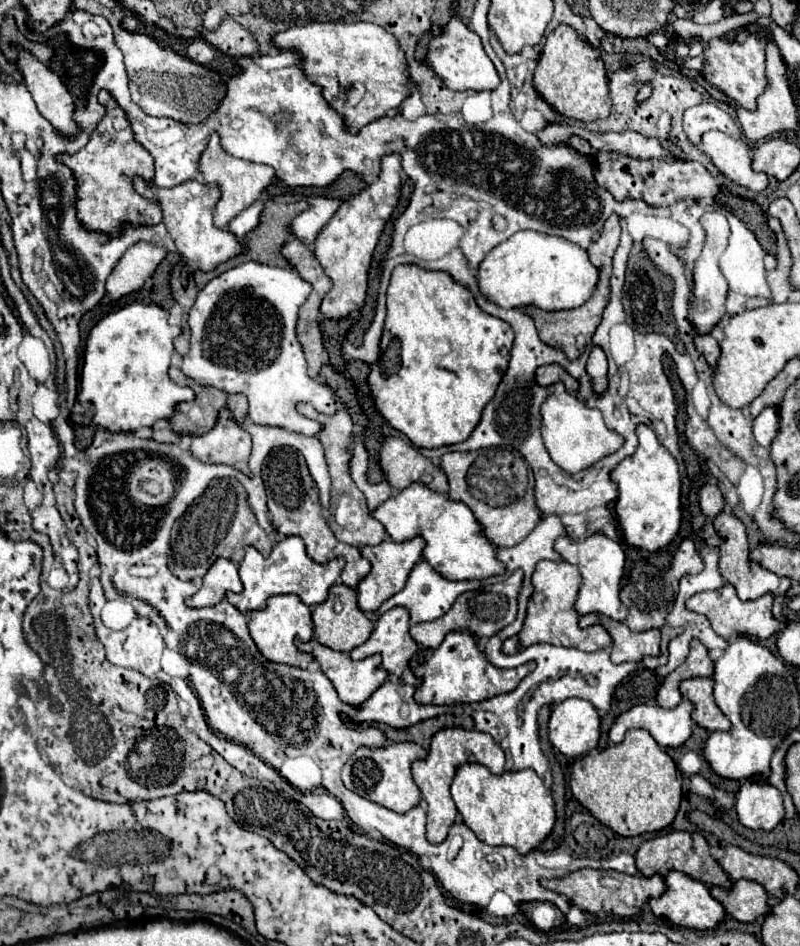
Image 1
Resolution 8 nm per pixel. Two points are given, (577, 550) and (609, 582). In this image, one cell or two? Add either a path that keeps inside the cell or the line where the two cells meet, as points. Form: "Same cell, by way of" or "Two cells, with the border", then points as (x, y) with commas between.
Same cell, by way of (602, 558)

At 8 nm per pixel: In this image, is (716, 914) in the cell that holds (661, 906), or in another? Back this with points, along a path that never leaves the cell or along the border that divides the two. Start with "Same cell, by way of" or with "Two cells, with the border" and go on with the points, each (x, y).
Same cell, by way of (695, 910)

